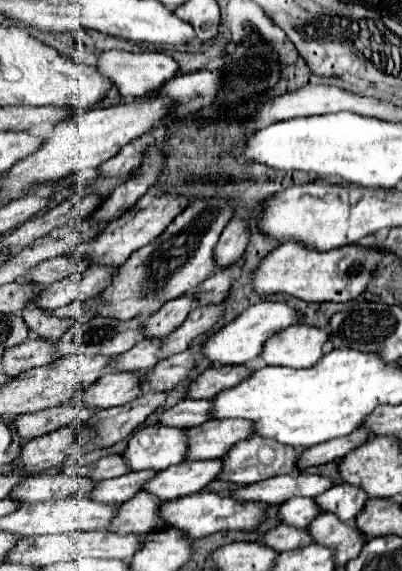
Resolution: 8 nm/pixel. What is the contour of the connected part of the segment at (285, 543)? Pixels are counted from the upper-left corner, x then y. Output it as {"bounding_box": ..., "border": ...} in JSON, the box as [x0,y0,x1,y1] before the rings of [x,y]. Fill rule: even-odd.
{"bounding_box":[261,525,311,553],"border":[[[277,525],[275,529],[269,529],[261,543],[277,553],[283,553],[283,551],[291,551],[291,549],[299,549],[299,547],[305,547],[311,543],[311,537],[307,537],[307,531],[305,529],[291,529],[287,525]]]}

